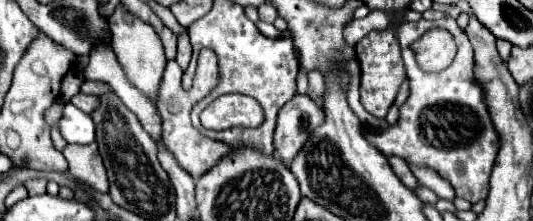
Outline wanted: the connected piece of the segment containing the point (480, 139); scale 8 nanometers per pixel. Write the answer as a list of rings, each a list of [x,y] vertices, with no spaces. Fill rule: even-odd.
[[[443,18],[435,22],[419,20],[399,24],[395,36],[401,46],[401,56],[405,64],[405,74],[409,80],[409,98],[401,106],[401,118],[395,126],[389,126],[383,134],[367,134],[367,140],[379,148],[385,156],[399,156],[407,162],[433,168],[441,178],[449,180],[455,194],[471,204],[485,200],[489,192],[489,176],[499,150],[499,136],[489,120],[489,112],[483,104],[483,94],[473,78],[473,48],[467,34],[457,26],[453,18]],[[429,28],[447,28],[457,42],[455,62],[437,74],[425,74],[413,64],[413,54],[409,46],[421,32]],[[463,166],[463,172],[459,172]]]

